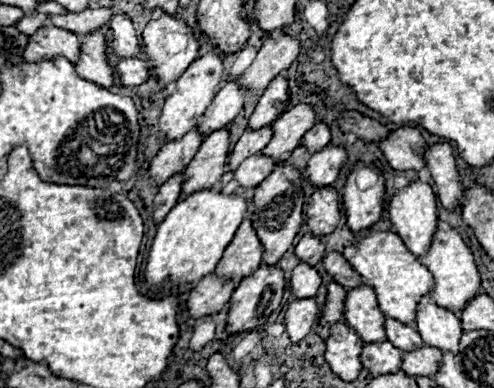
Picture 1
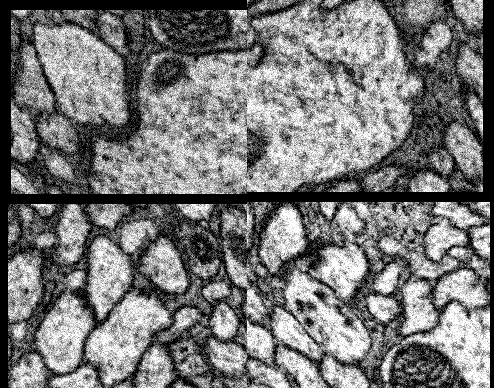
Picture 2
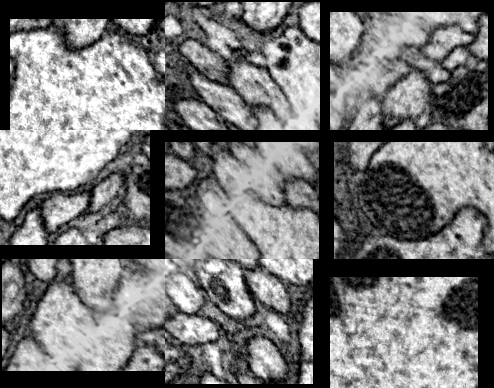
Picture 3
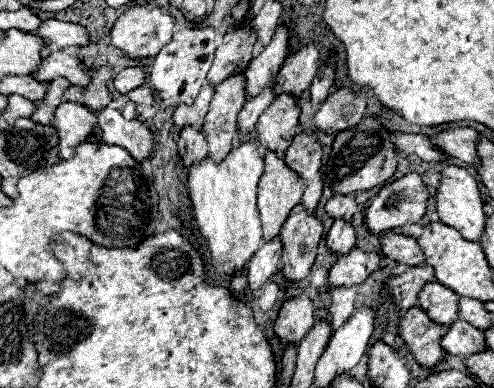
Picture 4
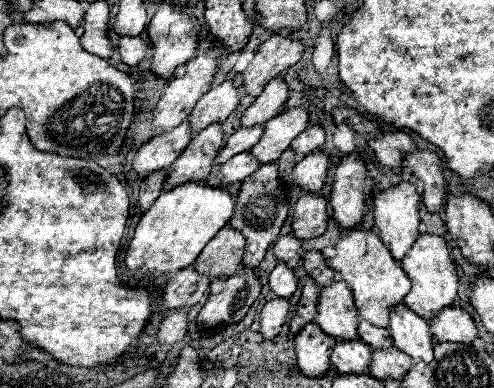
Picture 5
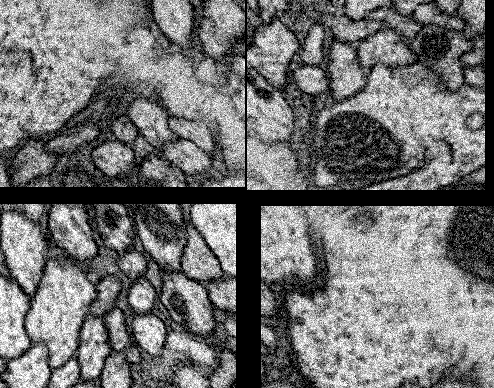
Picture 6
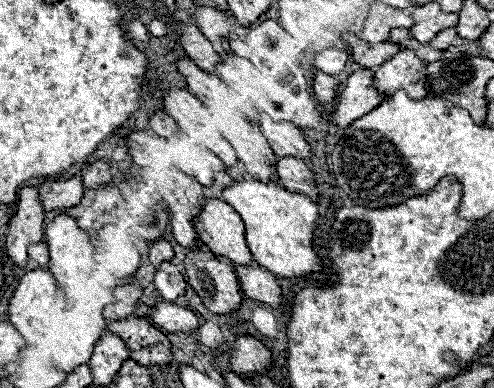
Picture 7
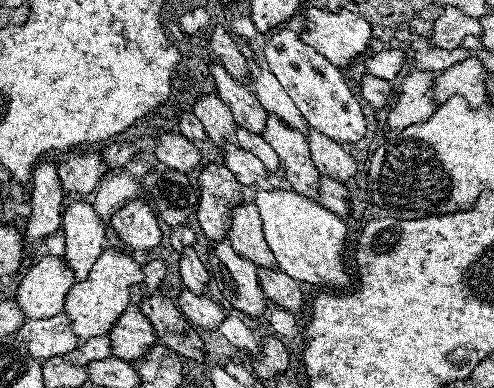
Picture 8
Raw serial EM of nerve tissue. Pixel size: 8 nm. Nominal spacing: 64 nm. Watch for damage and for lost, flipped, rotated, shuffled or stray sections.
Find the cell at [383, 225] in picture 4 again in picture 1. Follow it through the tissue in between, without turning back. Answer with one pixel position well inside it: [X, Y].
[365, 192]

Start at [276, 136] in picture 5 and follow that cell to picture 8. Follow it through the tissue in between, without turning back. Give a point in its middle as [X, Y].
[218, 122]

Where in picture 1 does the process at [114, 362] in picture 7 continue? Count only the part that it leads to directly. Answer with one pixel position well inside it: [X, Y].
[363, 312]

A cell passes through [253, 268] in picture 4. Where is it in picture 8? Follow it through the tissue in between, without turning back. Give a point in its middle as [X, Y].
[279, 288]

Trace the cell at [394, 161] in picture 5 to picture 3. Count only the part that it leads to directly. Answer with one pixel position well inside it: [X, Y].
[59, 210]

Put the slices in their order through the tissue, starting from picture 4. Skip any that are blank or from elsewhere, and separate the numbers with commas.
4, 3, 7, 8, 2, 6, 1, 5

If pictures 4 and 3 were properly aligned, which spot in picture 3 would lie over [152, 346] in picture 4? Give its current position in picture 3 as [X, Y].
[391, 352]

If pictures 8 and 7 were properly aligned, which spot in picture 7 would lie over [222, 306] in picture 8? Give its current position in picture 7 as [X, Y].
[202, 318]

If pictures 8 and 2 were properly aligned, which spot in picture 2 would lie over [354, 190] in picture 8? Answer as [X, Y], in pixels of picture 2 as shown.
[126, 15]

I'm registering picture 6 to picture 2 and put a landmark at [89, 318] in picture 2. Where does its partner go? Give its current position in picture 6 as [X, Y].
[17, 300]

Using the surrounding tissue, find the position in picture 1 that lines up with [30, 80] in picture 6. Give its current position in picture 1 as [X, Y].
[420, 67]

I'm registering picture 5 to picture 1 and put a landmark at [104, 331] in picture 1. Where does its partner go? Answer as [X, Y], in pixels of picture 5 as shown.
[83, 303]

